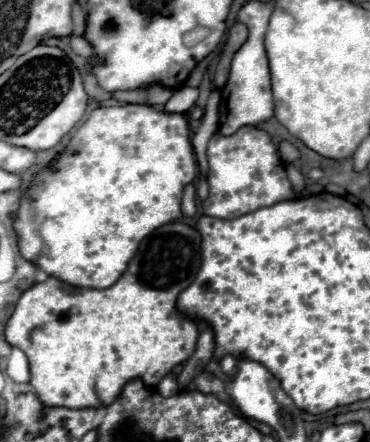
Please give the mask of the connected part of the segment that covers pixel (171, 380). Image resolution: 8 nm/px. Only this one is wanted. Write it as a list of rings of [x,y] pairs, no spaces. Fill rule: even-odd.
[[[168,374],[160,384],[158,384],[158,392],[162,396],[174,396],[178,392],[178,378],[174,374]]]

